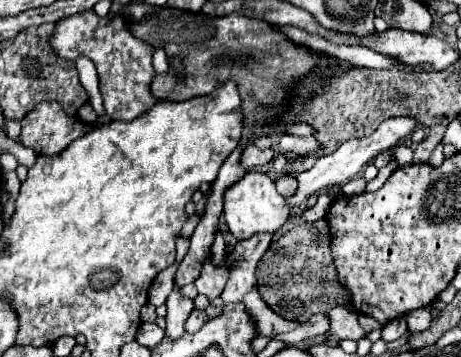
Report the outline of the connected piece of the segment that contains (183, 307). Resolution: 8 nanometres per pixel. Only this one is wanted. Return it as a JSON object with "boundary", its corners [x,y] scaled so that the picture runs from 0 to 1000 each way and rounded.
{"boundary":[[[380,804],[371,815],[371,826],[362,832],[362,849],[358,854],[362,854],[362,882],[358,882],[362,922],[358,922],[358,933],[367,944],[393,944],[401,933],[401,922],[397,922],[401,894],[410,888],[410,877],[419,871],[423,854],[419,854],[419,843],[410,832],[401,832],[388,815],[388,804]]]}

